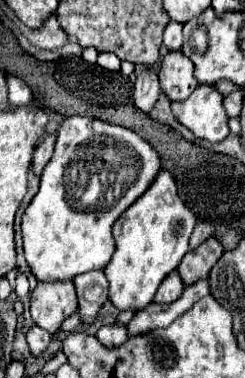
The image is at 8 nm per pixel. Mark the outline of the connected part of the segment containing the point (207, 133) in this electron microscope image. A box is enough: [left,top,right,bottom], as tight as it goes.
[171,85,229,143]

